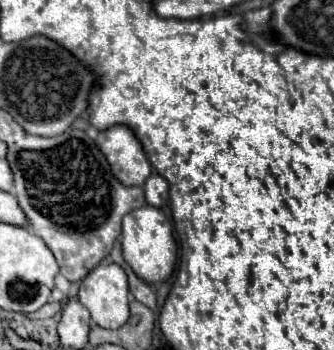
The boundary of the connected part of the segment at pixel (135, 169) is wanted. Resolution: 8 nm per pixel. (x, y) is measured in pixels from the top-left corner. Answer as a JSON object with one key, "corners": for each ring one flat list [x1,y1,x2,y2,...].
{"corners":[[115,125,101,131,97,147,107,157,117,181,123,185,143,185,149,179,151,163,129,127]]}

